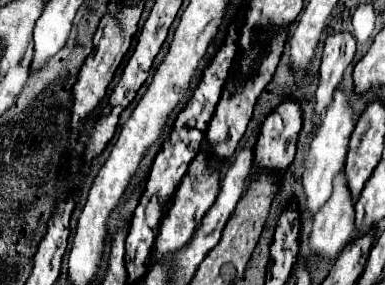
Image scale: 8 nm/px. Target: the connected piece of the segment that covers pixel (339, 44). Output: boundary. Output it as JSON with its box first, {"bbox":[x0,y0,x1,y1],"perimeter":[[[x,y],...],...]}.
{"bbox":[315,31,355,123],"perimeter":[[[347,31],[327,37],[321,61],[321,83],[317,89],[317,105],[315,105],[317,123],[325,107],[331,103],[333,91],[337,89],[345,67],[353,61],[353,55],[355,55],[355,37],[349,37]]]}

